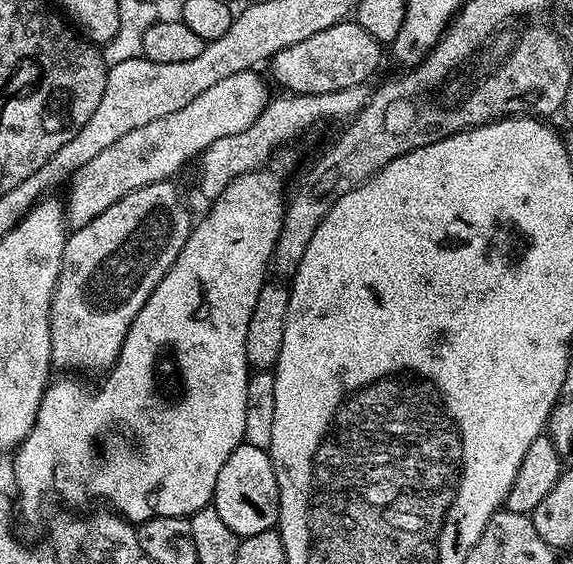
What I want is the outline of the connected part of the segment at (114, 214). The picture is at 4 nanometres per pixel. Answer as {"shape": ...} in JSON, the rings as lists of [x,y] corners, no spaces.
{"shape":[[[168,180],[166,182],[154,182],[145,188],[137,188],[137,192],[129,192],[129,196],[117,200],[117,204],[113,204],[113,208],[105,208],[105,212],[101,212],[101,216],[89,220],[89,224],[72,229],[68,233],[65,252],[61,260],[61,272],[51,301],[51,360],[56,367],[64,366],[67,369],[64,371],[67,372],[83,372],[79,370],[106,372],[111,369],[112,364],[117,360],[121,344],[125,340],[137,312],[141,312],[141,308],[145,304],[145,300],[149,300],[153,288],[157,288],[157,284],[165,276],[167,269],[177,260],[185,240],[191,234],[193,217],[191,218],[190,212],[187,211],[187,206],[183,203],[183,198],[179,195],[179,190],[174,186],[175,184],[174,181]]]}

